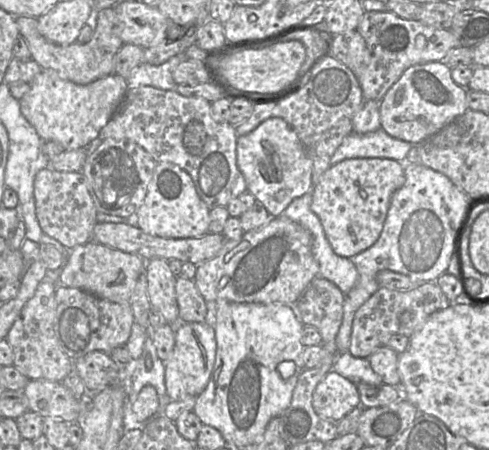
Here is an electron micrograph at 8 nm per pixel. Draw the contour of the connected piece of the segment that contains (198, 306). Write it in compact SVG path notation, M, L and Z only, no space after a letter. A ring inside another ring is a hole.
M177 276L175 284L179 319L184 323L205 322L206 301L200 295L194 280Z

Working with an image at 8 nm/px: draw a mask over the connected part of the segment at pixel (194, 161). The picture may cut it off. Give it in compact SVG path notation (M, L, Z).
M151 86L129 88L120 106L98 135L98 140L106 139L128 139L141 146L156 163L178 165L190 175L199 197L209 209L227 207L233 199L247 192L245 178L237 166L236 129L227 122L216 122L211 116L211 103L203 98L185 97L175 91Z

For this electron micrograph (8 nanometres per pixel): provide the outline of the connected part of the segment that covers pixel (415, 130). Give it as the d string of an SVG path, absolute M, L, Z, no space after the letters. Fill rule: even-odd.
M444 62L411 66L380 100L381 129L391 137L420 144L468 110L466 94L467 89L452 80L451 68Z

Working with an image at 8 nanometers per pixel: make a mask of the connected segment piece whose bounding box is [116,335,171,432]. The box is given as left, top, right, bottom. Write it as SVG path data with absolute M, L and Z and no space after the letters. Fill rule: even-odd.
M146 335L142 355L138 359L131 359L129 367L120 368L119 384L125 391L123 430L124 432L143 429L147 422L138 422L132 410L132 404L145 386L152 386L158 396L158 410L156 415L163 415L166 406L171 402L165 386L165 363L156 352L153 337Z

